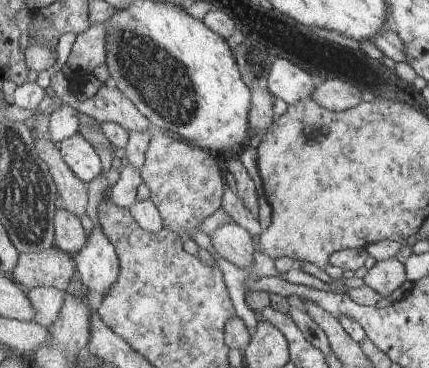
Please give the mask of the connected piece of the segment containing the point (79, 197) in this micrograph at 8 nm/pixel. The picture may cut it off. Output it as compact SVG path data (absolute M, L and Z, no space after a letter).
M35 114L37 125L34 127L38 137L38 151L42 159L48 163L51 175L55 180L60 206L68 212L82 217L88 209L88 187L86 182L82 182L64 162L60 149L51 141L49 137L50 115Z

